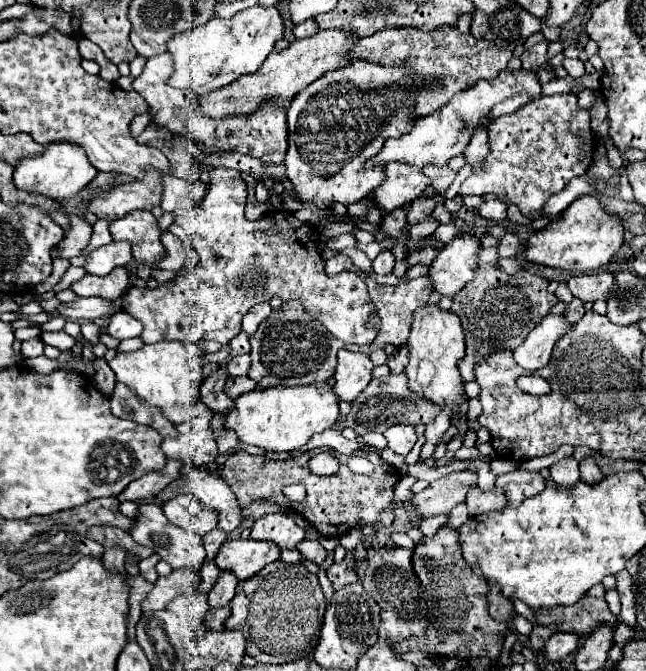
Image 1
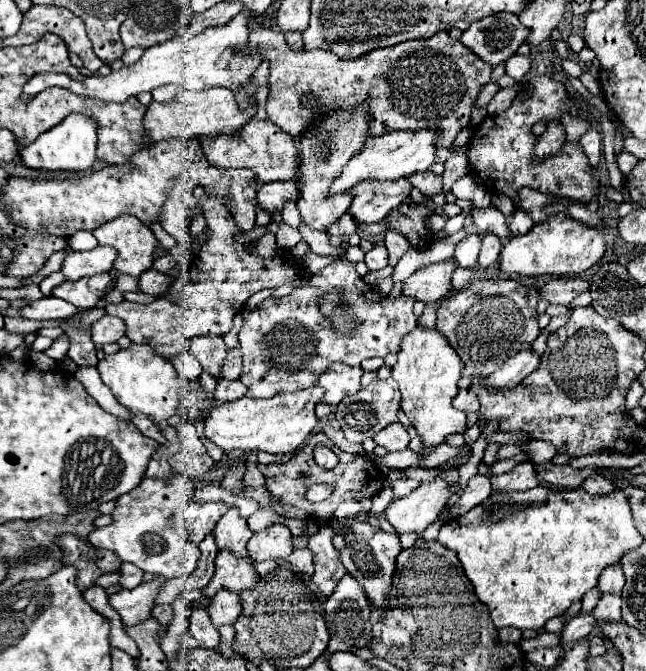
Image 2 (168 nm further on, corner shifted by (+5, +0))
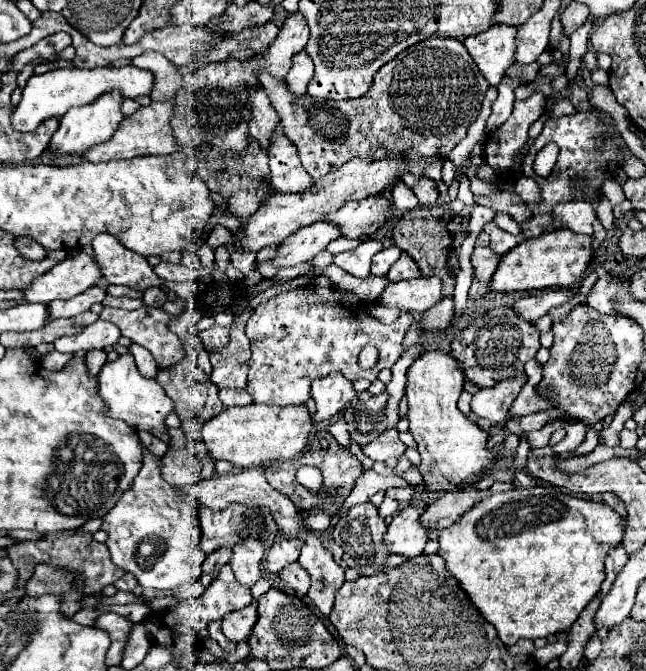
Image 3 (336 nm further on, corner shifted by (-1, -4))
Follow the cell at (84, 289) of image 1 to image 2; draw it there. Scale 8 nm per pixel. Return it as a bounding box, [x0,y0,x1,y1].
[52,272,112,310]

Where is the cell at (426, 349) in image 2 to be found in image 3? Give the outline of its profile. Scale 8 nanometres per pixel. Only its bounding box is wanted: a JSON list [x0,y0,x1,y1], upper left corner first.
[406,350,494,490]

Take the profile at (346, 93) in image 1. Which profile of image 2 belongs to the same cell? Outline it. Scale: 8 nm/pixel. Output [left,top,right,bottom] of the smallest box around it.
[298,106,368,230]

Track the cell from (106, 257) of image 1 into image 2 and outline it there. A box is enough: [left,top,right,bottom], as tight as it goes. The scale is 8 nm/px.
[60,246,116,282]

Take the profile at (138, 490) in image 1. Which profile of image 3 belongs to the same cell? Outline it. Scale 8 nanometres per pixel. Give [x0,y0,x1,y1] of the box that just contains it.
[98,354,174,444]

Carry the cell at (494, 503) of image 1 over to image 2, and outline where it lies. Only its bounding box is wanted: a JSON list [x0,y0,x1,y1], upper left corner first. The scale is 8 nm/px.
[450,476,492,518]

